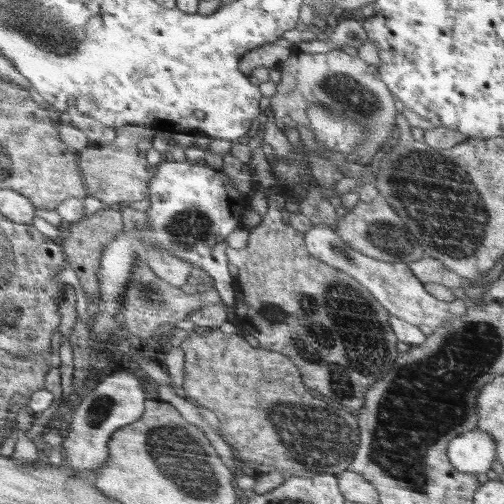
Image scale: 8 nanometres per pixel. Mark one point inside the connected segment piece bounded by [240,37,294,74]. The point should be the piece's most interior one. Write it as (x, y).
(270, 55)

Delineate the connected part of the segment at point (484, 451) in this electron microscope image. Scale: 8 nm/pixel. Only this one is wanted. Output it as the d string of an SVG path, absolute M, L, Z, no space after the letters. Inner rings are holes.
M476 429L466 432L448 443L447 457L458 472L488 472L496 458L494 439Z

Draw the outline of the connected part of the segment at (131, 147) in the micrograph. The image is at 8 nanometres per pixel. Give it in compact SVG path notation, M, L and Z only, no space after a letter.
M126 124L117 128L118 138L108 145L89 146L79 153L80 167L83 171L90 196L100 198L107 204L120 203L127 205L131 202L149 200L151 198L150 183L158 174L159 165L152 166L146 158L142 158L138 150L138 142L154 138L161 132L157 126Z

